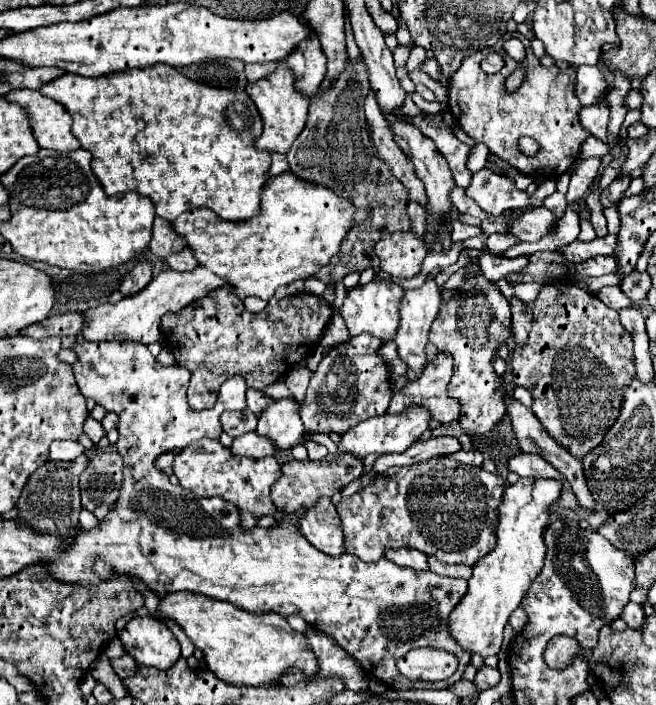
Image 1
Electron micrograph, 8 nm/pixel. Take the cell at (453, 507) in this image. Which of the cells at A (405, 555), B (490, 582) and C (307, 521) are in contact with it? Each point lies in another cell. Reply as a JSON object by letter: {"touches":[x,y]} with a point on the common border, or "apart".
{"A":{"touches":[406,547]},"B":{"touches":[495,531]},"C":{"touches":[341,527]}}

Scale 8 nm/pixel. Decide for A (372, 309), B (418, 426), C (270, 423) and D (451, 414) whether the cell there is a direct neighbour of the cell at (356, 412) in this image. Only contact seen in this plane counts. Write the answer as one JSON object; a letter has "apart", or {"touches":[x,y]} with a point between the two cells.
{"A":{"touches":[370,334]},"B":{"touches":[363,420]},"C":{"touches":[301,423]},"D":{"touches":[390,402]}}

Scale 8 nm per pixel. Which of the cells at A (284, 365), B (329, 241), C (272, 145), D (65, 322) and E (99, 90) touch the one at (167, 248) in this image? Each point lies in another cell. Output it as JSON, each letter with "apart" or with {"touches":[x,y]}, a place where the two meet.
{"A":"apart","B":{"touches":[179,233]},"C":"apart","D":"apart","E":{"touches":[163,218]}}

